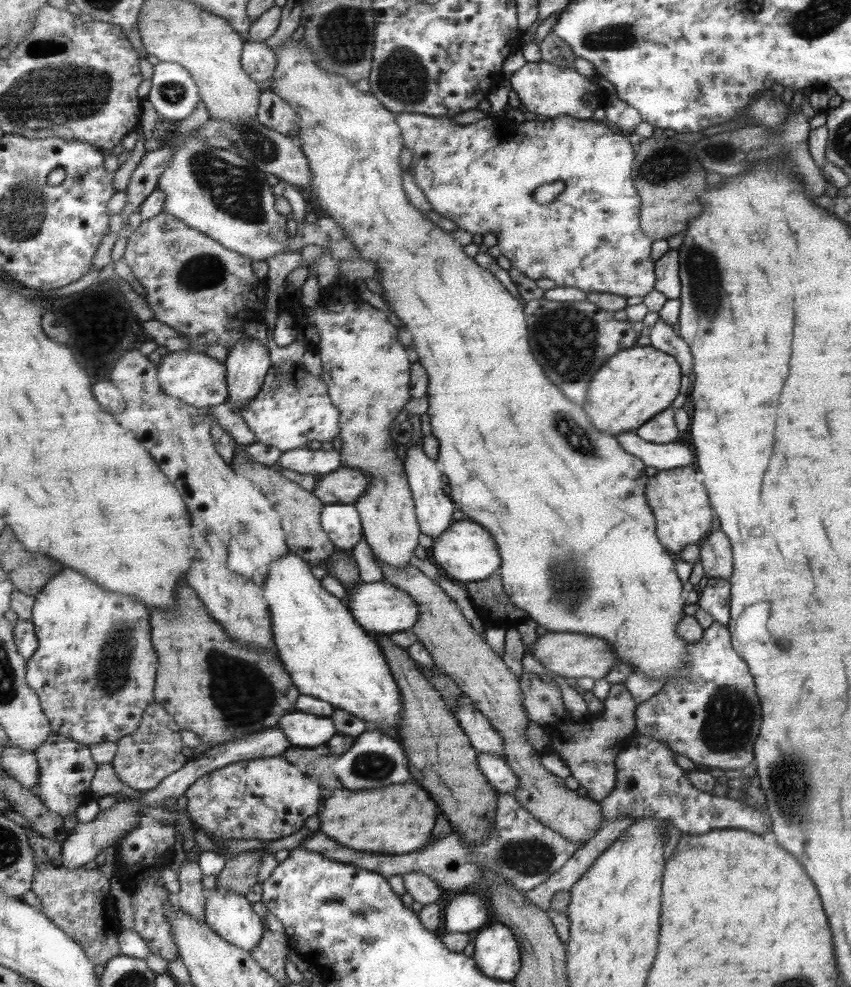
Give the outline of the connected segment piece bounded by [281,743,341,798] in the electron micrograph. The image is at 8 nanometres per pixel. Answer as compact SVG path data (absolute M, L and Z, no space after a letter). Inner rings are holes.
M326 743L316 748L290 747L282 752L281 756L287 763L304 771L307 776L319 783L321 798L329 798L333 790L341 788L333 769L337 757L330 754Z

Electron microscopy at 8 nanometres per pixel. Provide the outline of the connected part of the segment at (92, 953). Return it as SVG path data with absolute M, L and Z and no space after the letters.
M27 829L27 834L37 862L32 892L41 898L45 906L44 913L85 948L89 960L95 962L95 966L106 965L121 954L119 935L123 931L116 920L117 912L111 898L111 879L105 878L99 868L69 870L63 866L63 843L45 838L33 829Z

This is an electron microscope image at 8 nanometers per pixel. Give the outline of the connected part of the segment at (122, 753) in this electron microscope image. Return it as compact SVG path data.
M156 702L147 705L138 728L127 737L118 740L118 751L112 766L118 778L135 793L147 792L156 788L163 778L182 768L188 758L181 754L181 739L175 730L175 724L165 709Z

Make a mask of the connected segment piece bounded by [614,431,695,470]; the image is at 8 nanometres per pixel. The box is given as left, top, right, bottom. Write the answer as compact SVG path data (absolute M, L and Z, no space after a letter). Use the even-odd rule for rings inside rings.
M632 431L627 432L627 434L625 432L617 434L614 437L627 454L643 458L642 461L647 466L657 468L657 470L678 469L683 466L691 467L689 464L695 460L695 458L691 458L693 456L692 452L677 441L655 444L639 438Z

